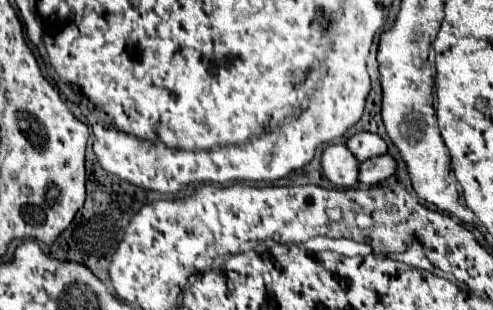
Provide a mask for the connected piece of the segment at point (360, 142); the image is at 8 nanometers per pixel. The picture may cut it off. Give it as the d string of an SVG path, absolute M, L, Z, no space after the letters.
M369 131L355 133L345 145L351 149L351 153L357 157L357 161L365 161L369 157L387 153L385 139L381 135L377 135L377 133L369 133Z

